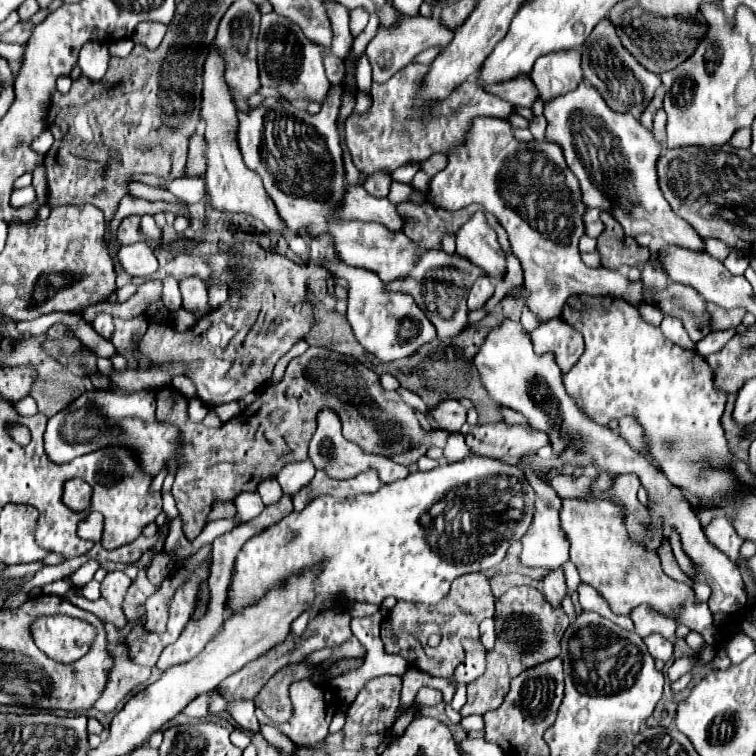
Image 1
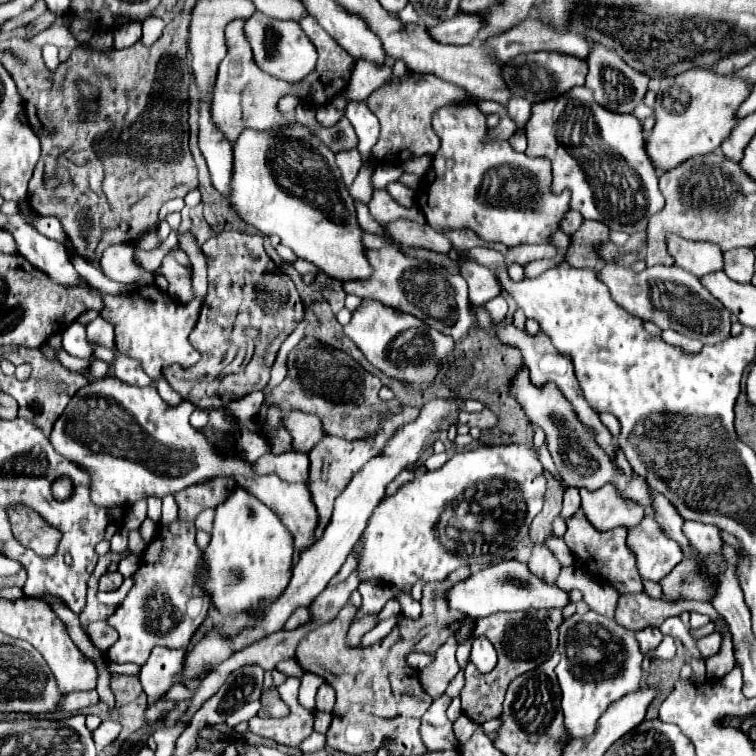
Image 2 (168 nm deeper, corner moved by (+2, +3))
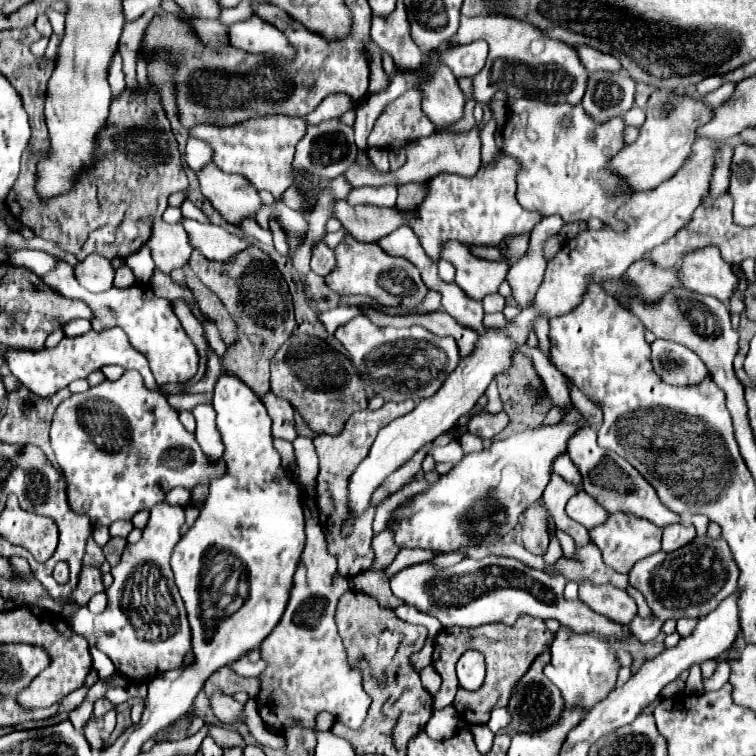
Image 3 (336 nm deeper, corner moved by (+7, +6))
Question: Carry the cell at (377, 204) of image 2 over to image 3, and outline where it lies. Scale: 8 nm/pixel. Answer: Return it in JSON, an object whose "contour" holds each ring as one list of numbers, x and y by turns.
{"contour":[[336,201,332,205,332,217,336,217,342,227,360,241,376,243,382,237,390,235,394,229,398,229,400,223,400,211,396,207,348,207,344,201]]}

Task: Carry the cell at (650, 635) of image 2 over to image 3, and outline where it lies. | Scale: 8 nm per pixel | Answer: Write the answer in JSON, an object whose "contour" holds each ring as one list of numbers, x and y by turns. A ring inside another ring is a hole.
{"contour":[[696,537,688,543,688,547,680,547,672,553,658,551,646,559,640,559,628,573,628,581,632,587,636,587,644,597,648,607,652,609,652,617,648,619,634,619,630,623,630,631,638,641,650,641,654,639,662,629,662,615,672,613,672,599,664,597,688,597,688,601,682,601,682,613,688,617,702,617,710,611,714,611,720,601,724,601,728,595,736,591,740,577,740,569,732,557,732,551,724,539,710,539,710,537],[652,601,666,601,666,605,654,605]]}

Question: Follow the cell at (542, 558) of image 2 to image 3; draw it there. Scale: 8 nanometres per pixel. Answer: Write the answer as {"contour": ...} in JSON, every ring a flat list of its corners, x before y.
{"contour":[[536,501,524,511,522,541,530,553,534,555,546,553,550,543,550,531,548,531,548,509,542,501]]}

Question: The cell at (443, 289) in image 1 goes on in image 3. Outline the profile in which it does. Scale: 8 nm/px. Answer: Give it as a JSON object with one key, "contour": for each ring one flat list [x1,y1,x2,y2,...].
{"contour":[[346,235,334,253,336,267,326,277,326,285,338,295,368,295,380,301,380,305,416,305,426,295,426,287,416,267,402,257,390,257,378,243,360,243,352,239,352,235]]}

